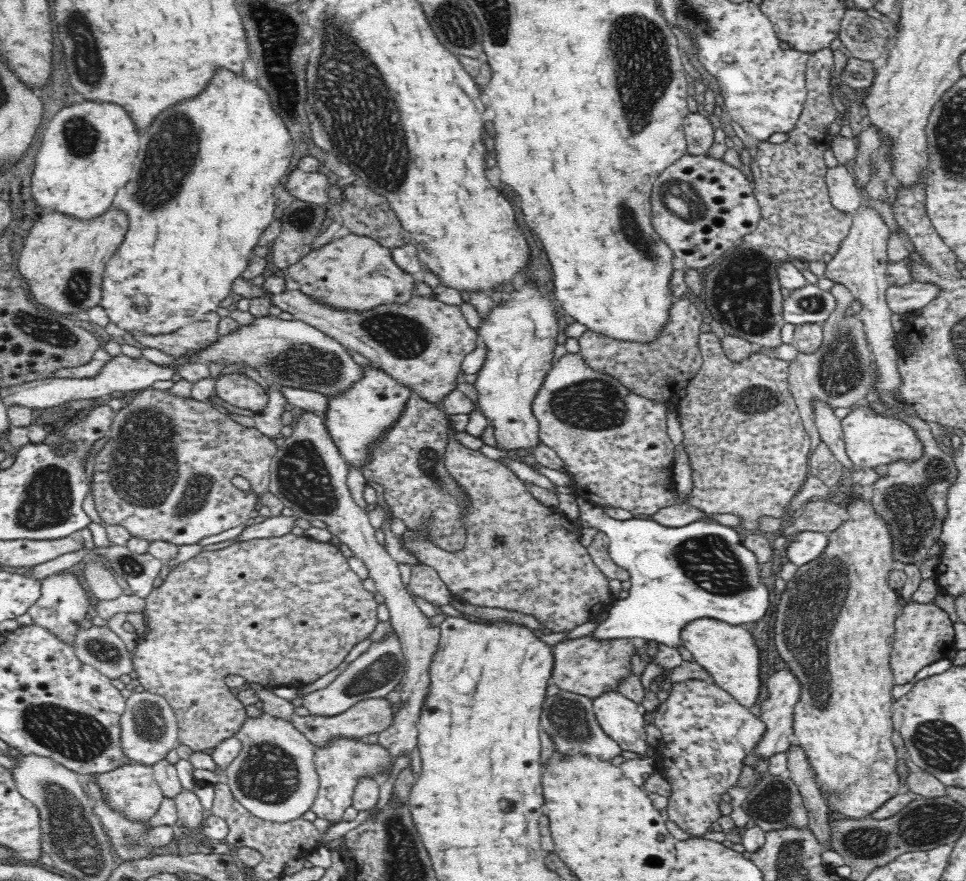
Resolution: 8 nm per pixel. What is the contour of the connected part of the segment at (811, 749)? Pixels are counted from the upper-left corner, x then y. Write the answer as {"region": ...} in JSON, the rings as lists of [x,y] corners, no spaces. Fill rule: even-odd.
{"region":[[[848,495],[840,496],[839,498],[844,505],[846,515],[842,522],[840,522],[840,526],[827,534],[828,542],[824,550],[820,552],[820,557],[798,567],[794,578],[786,582],[786,589],[783,592],[777,592],[780,601],[776,607],[774,642],[776,650],[787,664],[786,668],[794,673],[801,686],[800,701],[794,704],[792,722],[793,740],[805,750],[815,772],[815,780],[817,780],[817,784],[819,784],[821,790],[833,792],[827,796],[826,801],[829,804],[829,808],[841,812],[847,818],[862,819],[868,818],[869,814],[880,808],[884,802],[888,802],[890,798],[896,796],[898,788],[900,788],[900,780],[896,773],[896,761],[899,758],[896,757],[896,750],[894,750],[894,745],[892,745],[894,727],[892,727],[892,710],[890,710],[890,706],[893,705],[893,698],[890,691],[892,691],[892,686],[894,686],[895,682],[893,670],[889,662],[892,654],[891,650],[895,643],[895,621],[897,616],[902,614],[902,610],[898,609],[899,603],[895,592],[887,586],[887,579],[893,571],[892,564],[894,564],[891,528],[876,512],[870,500]]]}

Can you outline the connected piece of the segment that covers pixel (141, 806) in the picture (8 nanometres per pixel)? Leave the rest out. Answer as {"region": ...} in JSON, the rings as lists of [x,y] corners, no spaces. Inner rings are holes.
{"region":[[[141,763],[124,765],[116,770],[100,773],[97,776],[98,784],[105,792],[105,798],[112,808],[119,810],[130,820],[149,820],[156,814],[164,795],[153,775],[153,768]]]}

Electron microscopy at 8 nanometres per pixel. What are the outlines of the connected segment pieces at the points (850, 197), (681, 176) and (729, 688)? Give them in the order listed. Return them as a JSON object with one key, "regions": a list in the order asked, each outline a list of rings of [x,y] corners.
{"regions":[[[[844,165],[827,168],[825,181],[829,188],[829,197],[838,211],[854,213],[860,207],[861,192],[854,184],[854,179]]],[[[686,154],[673,162],[653,184],[650,204],[652,205],[652,227],[660,239],[670,247],[674,258],[684,262],[686,269],[697,270],[714,264],[716,258],[736,248],[736,242],[740,242],[740,238],[752,232],[761,218],[758,201],[752,192],[752,183],[746,179],[740,169],[706,155]]],[[[701,617],[688,622],[680,628],[680,642],[695,658],[695,661],[704,667],[715,680],[715,683],[745,707],[758,702],[760,694],[760,652],[751,632],[739,625],[728,624],[711,617]]]]}

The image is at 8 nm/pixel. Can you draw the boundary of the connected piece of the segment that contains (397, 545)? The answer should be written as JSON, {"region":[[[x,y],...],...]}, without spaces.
{"region":[[[367,482],[367,485],[370,485],[376,491],[376,503],[380,506],[385,512],[385,517],[381,528],[385,533],[385,549],[390,553],[390,557],[397,563],[403,565],[416,565],[420,563],[417,561],[414,554],[410,550],[406,550],[404,542],[400,539],[400,536],[390,530],[391,520],[393,517],[392,510],[388,508],[386,500],[384,500],[382,486],[380,484],[374,484],[374,482]]]}

